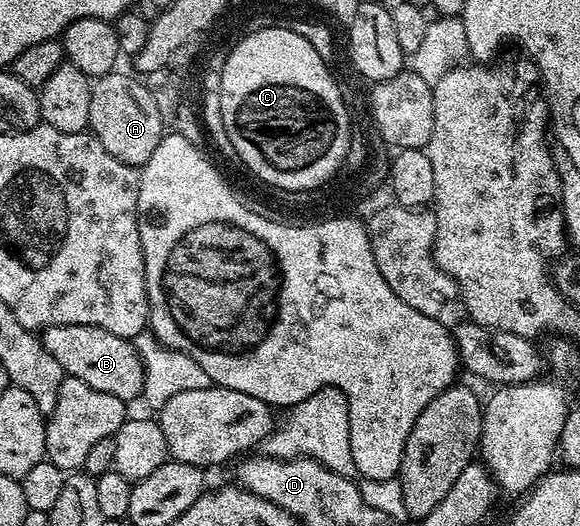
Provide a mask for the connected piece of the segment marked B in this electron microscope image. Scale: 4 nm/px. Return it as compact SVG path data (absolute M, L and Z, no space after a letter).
M58 324L46 328L39 335L40 343L62 364L65 375L82 380L82 384L90 384L90 388L98 388L98 392L110 392L110 396L118 396L125 404L132 404L135 398L139 399L144 392L144 365L136 351L135 341L114 336L114 332L106 332L106 328L97 326L83 326L82 324Z

